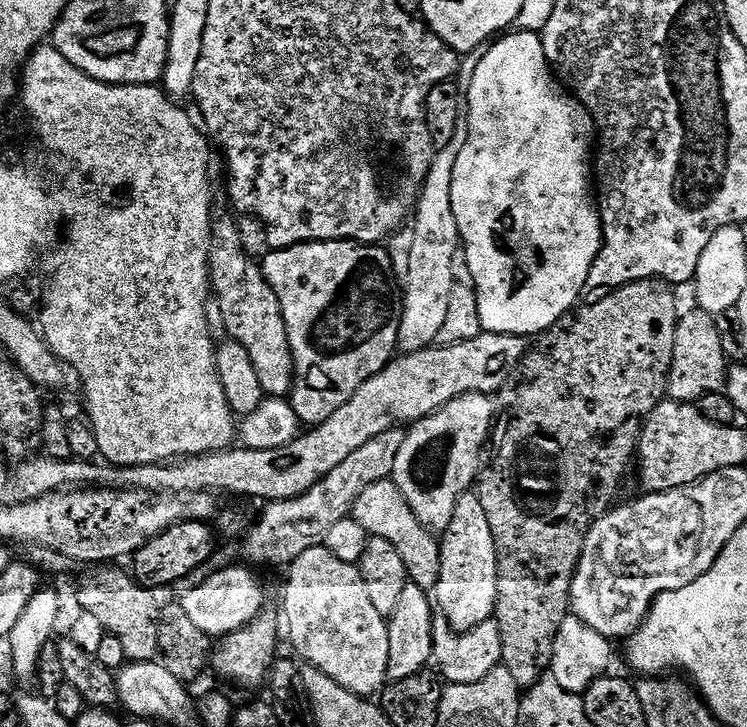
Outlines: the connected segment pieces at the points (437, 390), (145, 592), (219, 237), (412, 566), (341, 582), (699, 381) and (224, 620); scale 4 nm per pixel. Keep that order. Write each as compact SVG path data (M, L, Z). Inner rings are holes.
M481 331L480 335L475 336L472 340L466 342L458 342L457 344L440 344L430 348L424 348L420 352L410 352L407 354L397 355L384 369L378 374L374 374L374 378L370 378L366 382L362 382L362 386L358 386L358 390L354 394L354 398L350 398L350 402L346 402L346 406L340 407L339 410L334 410L334 414L330 414L330 418L326 418L324 424L315 425L311 430L305 431L303 434L296 437L296 440L278 450L254 450L253 448L246 448L243 446L233 446L222 452L208 452L205 456L189 456L181 458L175 462L165 462L162 464L143 464L142 466L134 466L133 468L121 468L119 466L105 466L100 462L81 462L75 458L70 460L53 460L51 458L43 458L44 460L36 460L40 458L29 458L19 465L20 468L12 477L9 478L8 484L12 487L12 492L16 495L17 501L23 502L25 500L37 500L39 496L44 496L48 492L59 492L65 486L72 490L79 490L85 486L107 486L117 490L131 490L133 492L151 492L153 494L179 494L182 492L211 492L213 494L221 494L220 492L229 492L232 496L253 496L259 502L271 502L274 500L289 500L295 496L301 496L306 490L310 490L322 478L326 478L326 474L330 474L330 470L334 470L334 466L342 466L342 462L346 462L346 458L350 458L350 454L354 454L354 450L359 450L362 446L366 446L366 442L370 442L370 438L378 438L378 434L386 434L386 430L391 428L398 428L401 426L411 425L417 420L425 420L430 414L434 414L442 406L446 406L454 398L465 396L471 392L483 392L485 394L496 394L496 391L503 386L508 380L508 375L513 375L514 369L523 361L524 357L530 351L530 344L525 337L511 336L510 334L498 334L497 332Z
M104 566L99 570L89 571L79 581L81 584L76 592L76 600L83 611L94 614L94 618L102 622L107 635L122 642L129 661L155 661L160 655L158 630L162 600L156 597L159 595L153 589L140 587L125 569L124 572L120 566ZM100 570L101 572L96 572Z
M217 219L212 225L212 251L208 254L210 288L214 293L214 304L224 315L227 335L238 342L250 354L250 363L262 381L265 397L284 398L292 391L296 382L294 358L290 350L290 338L286 334L286 318L282 318L282 306L278 294L266 282L264 269L245 252L240 241L237 221Z
M392 479L379 480L366 486L366 490L358 494L350 517L365 528L369 537L386 538L386 542L390 542L390 546L398 550L402 562L406 562L408 579L411 583L425 590L435 589L440 577L441 541L429 532L426 526L422 526L422 522L418 522L414 510L410 510L406 498L402 498L402 494L396 489L396 483Z
M321 546L298 554L298 558L287 565L286 572L288 581L284 584L282 624L283 627L284 624L288 627L288 640L297 652L295 655L305 665L322 670L322 674L334 678L338 686L350 690L354 695L375 697L389 683L390 634L386 617L378 614L369 592L366 591L366 582L362 582L359 567L336 558L329 548Z
M693 307L693 312L685 311L680 317L676 327L676 337L674 338L674 358L670 366L668 375L668 396L671 399L678 400L682 404L698 402L706 394L723 392L724 384L728 381L728 369L730 359L724 353L724 340L720 337L720 328L717 317L709 312L703 312L700 307Z
M230 566L212 573L198 586L190 589L180 603L189 619L202 632L213 638L223 638L238 629L252 624L264 611L266 594L261 584L254 578L249 567Z

